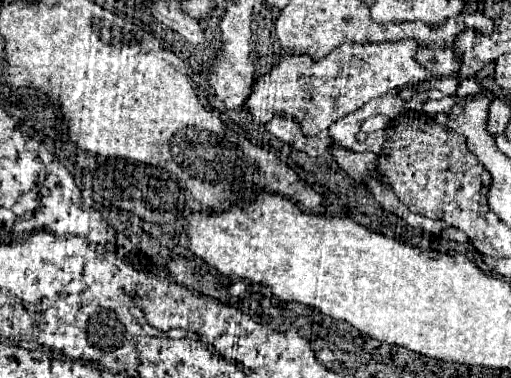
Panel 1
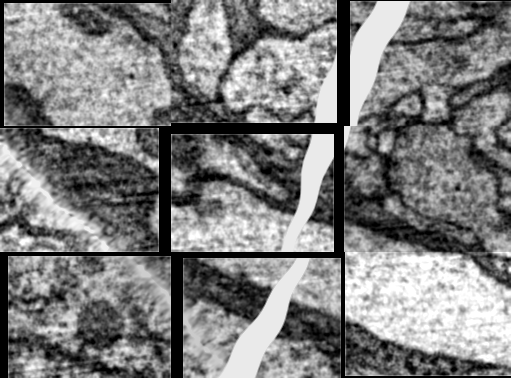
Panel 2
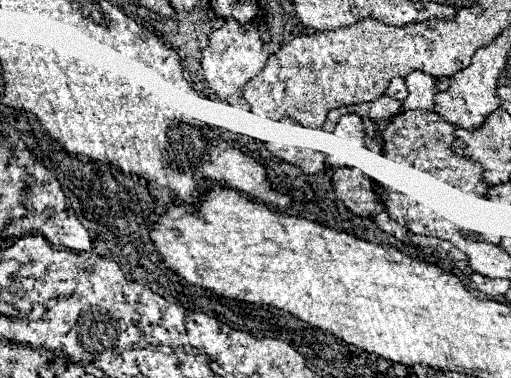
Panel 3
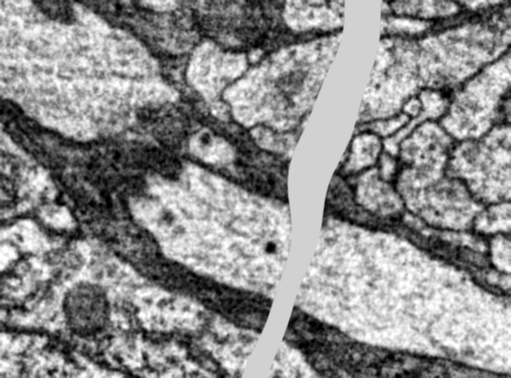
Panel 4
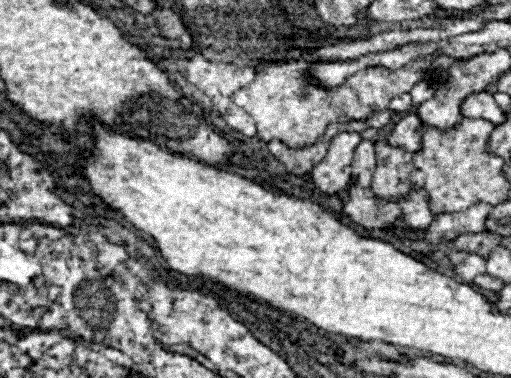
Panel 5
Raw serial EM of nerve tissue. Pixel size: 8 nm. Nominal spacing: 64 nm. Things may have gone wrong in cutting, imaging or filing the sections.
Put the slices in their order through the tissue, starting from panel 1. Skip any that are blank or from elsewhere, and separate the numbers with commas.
1, 2, 3, 4, 5

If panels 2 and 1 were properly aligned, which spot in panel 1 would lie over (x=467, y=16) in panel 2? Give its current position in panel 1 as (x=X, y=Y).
(x=449, y=13)

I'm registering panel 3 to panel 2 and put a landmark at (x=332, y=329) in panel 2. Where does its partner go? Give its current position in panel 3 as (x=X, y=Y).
(x=311, y=328)

